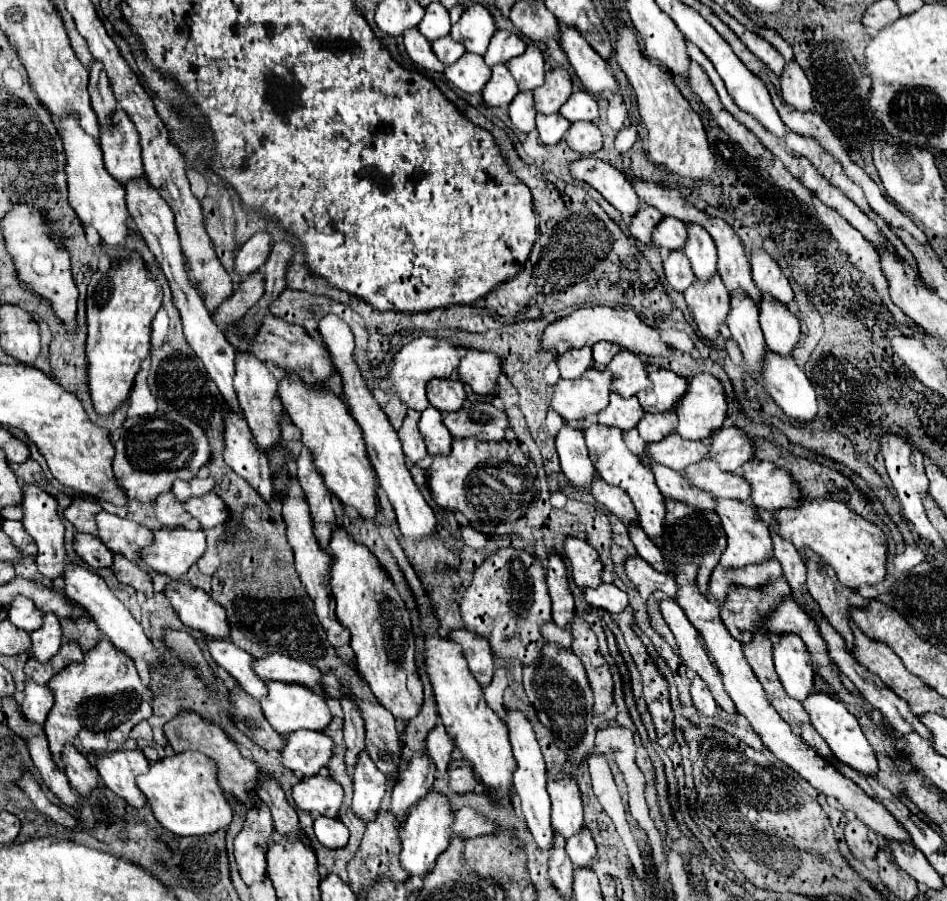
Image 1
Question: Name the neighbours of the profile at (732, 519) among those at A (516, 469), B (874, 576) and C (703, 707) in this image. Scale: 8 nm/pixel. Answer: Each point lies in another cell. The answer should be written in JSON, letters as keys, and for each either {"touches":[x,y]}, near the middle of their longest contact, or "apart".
{"A":"apart","B":{"touches":[767,525]},"C":"apart"}

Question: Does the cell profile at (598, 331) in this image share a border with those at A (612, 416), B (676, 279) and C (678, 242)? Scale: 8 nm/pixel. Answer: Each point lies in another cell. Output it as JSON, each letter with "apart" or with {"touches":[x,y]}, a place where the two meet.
{"A":"apart","B":"apart","C":"apart"}

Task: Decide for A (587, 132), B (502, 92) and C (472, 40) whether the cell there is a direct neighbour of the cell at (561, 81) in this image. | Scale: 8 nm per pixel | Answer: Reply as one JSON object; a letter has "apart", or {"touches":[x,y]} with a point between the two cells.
{"A":"apart","B":"apart","C":"apart"}

